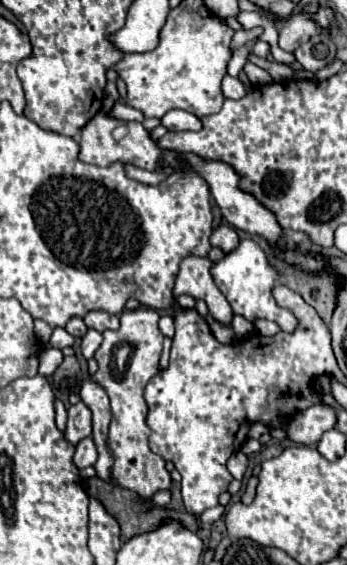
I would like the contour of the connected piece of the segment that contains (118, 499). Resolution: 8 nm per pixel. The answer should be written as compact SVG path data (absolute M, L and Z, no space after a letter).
M99 476L87 478L87 480L83 480L83 484L85 484L87 494L93 496L93 498L97 498L97 500L105 506L105 510L119 522L119 526L121 526L121 542L127 542L129 538L137 536L137 534L141 534L141 532L149 532L149 530L159 528L159 526L163 524L163 520L177 520L177 522L181 522L185 528L189 528L189 530L193 530L193 532L197 530L197 518L195 518L195 516L191 516L191 514L187 514L187 512L157 510L157 508L151 510L151 512L145 512L145 506L149 506L149 502L139 502L133 492L123 490L123 488L111 484L111 482L105 482L105 480L101 480Z

